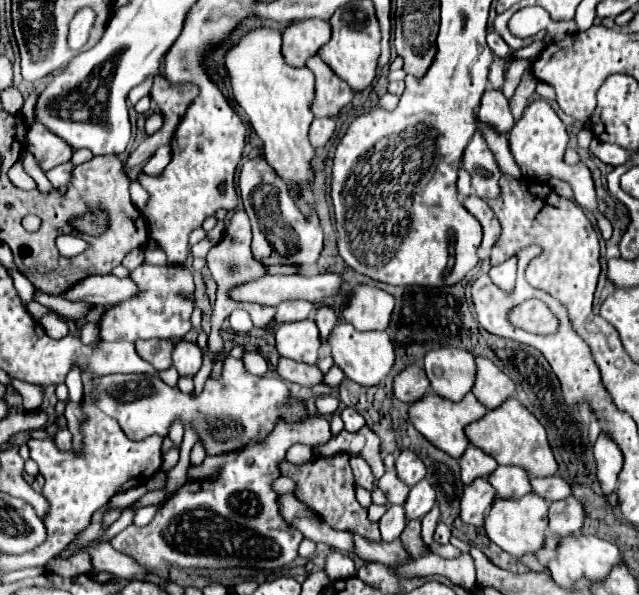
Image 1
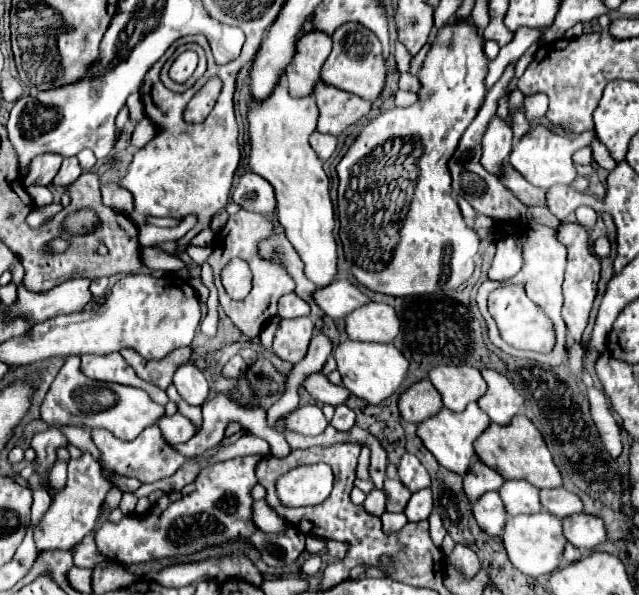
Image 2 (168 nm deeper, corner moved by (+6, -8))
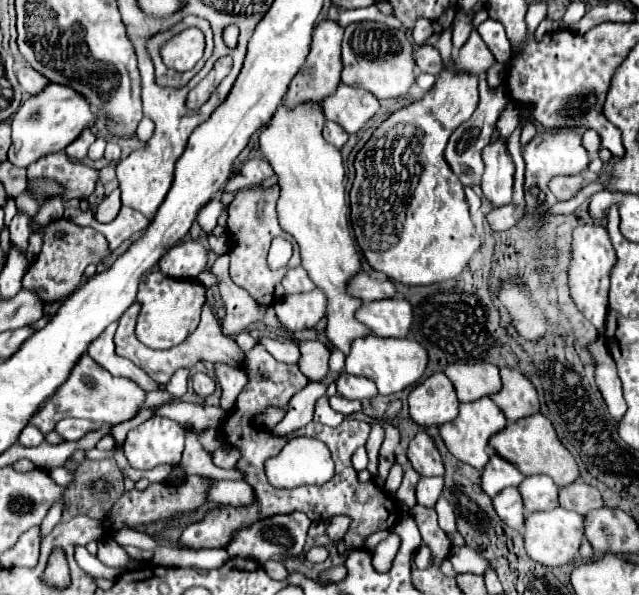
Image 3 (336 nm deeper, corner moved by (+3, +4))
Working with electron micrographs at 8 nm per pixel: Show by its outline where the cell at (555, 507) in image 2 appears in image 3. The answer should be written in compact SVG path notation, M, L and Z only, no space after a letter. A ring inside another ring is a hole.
M575 480L573 484L559 488L559 506L585 516L589 510L601 508L603 500L601 500L601 494L597 488L585 484L581 480Z

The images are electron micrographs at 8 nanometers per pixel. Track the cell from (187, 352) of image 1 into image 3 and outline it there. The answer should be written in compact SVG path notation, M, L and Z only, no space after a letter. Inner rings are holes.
M205 372L191 374L191 384L193 384L193 390L197 392L197 396L201 396L201 398L211 396L215 390L215 380L209 378Z

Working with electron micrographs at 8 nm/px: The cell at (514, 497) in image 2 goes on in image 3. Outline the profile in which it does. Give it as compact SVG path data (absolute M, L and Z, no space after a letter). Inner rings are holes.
M543 474L527 476L519 484L519 492L521 492L521 498L523 498L525 512L557 508L559 506L557 490L559 490L559 486L555 486L555 482L549 476L543 476Z

